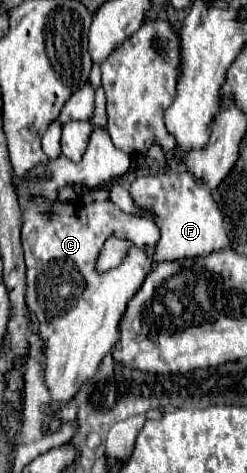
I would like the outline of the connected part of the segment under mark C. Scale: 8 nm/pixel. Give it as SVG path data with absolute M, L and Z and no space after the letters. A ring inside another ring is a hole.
M33 198L23 210L21 240L27 264L27 306L37 318L45 348L45 386L53 400L49 432L53 434L61 428L61 408L75 398L81 384L95 376L103 356L115 346L119 314L151 270L145 246L155 246L159 228L151 220L121 212L111 200L77 208L63 202L49 206L41 198ZM109 234L133 240L133 248L119 268L97 274L95 258Z

